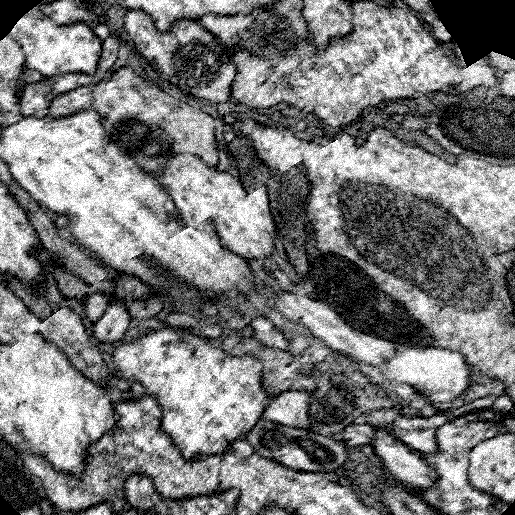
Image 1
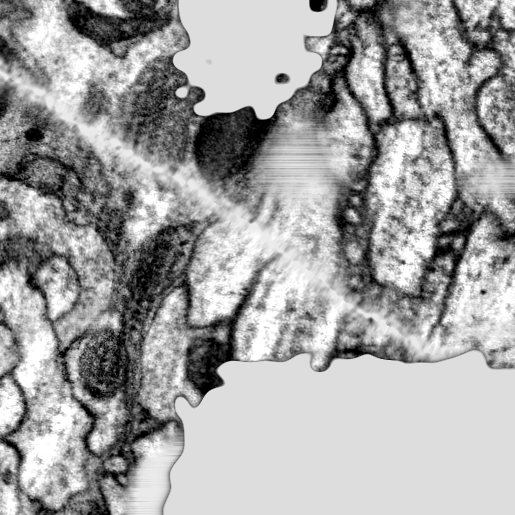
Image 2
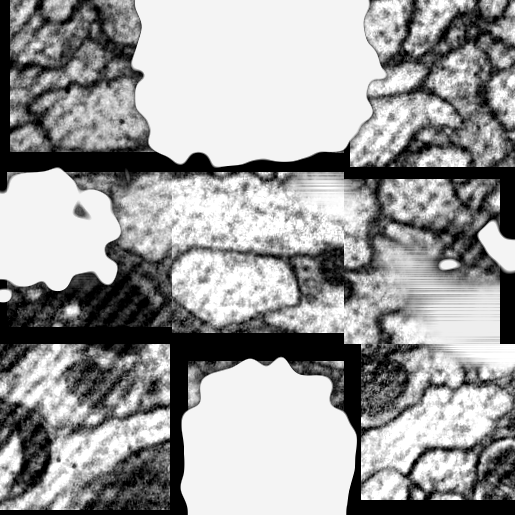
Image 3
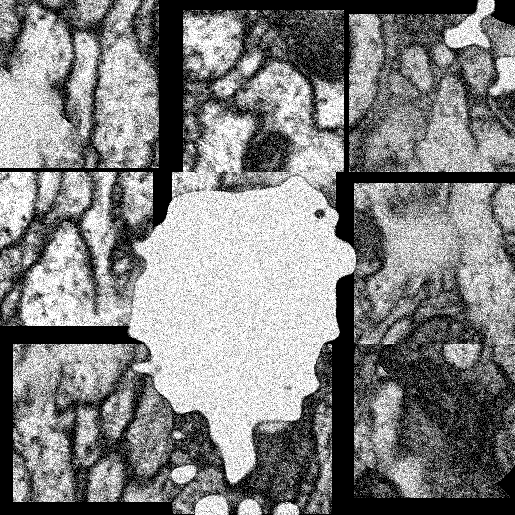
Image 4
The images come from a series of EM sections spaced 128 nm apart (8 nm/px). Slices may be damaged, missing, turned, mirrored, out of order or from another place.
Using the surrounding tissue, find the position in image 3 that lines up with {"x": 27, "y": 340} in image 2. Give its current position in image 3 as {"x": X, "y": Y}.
{"x": 369, "y": 469}

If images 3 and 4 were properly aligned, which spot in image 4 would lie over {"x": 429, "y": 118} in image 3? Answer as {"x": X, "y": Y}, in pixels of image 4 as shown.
{"x": 139, "y": 3}

